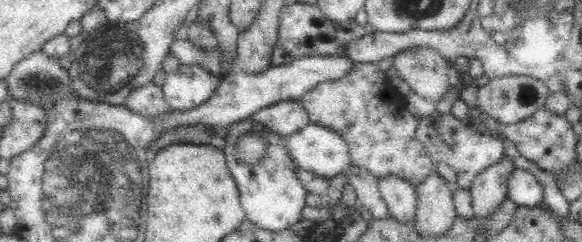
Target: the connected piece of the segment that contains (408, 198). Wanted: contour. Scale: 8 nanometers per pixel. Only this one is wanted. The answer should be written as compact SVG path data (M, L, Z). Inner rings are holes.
M383 176L377 180L379 193L388 207L388 215L399 222L414 221L417 198L415 186L399 176Z

